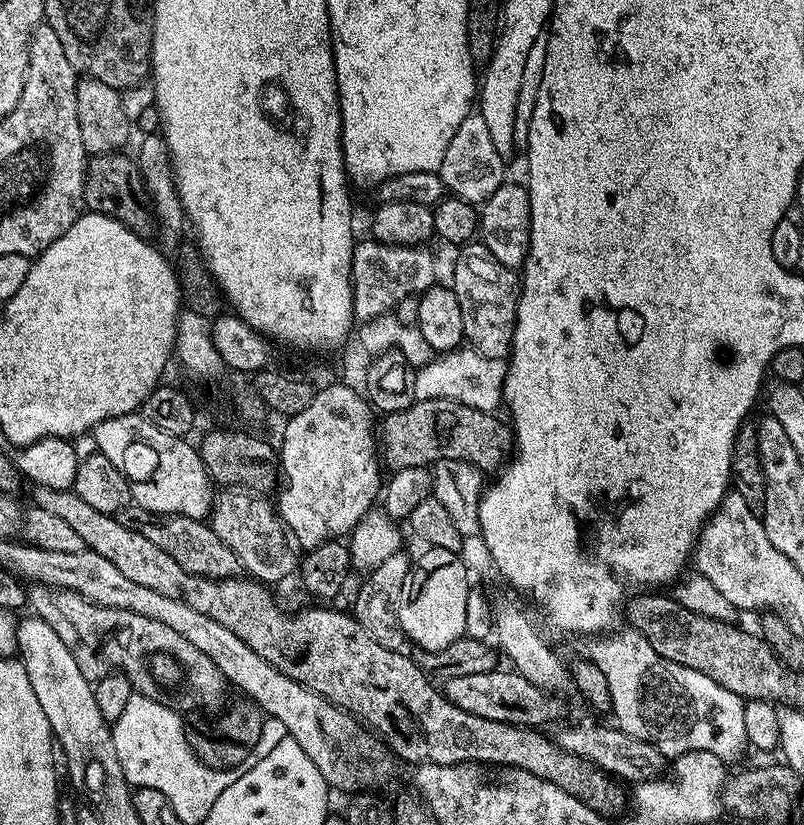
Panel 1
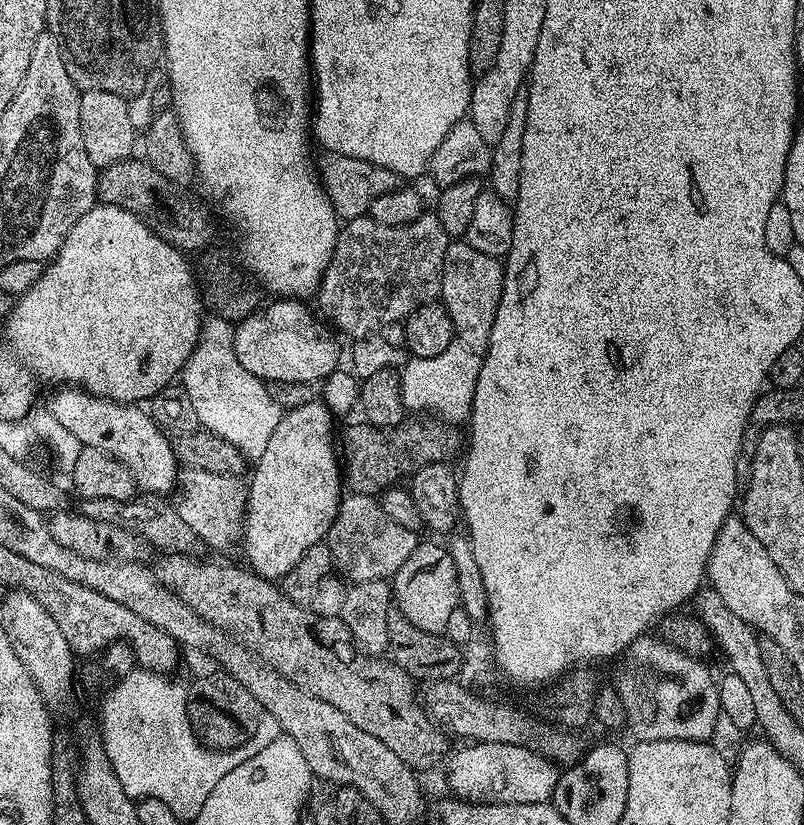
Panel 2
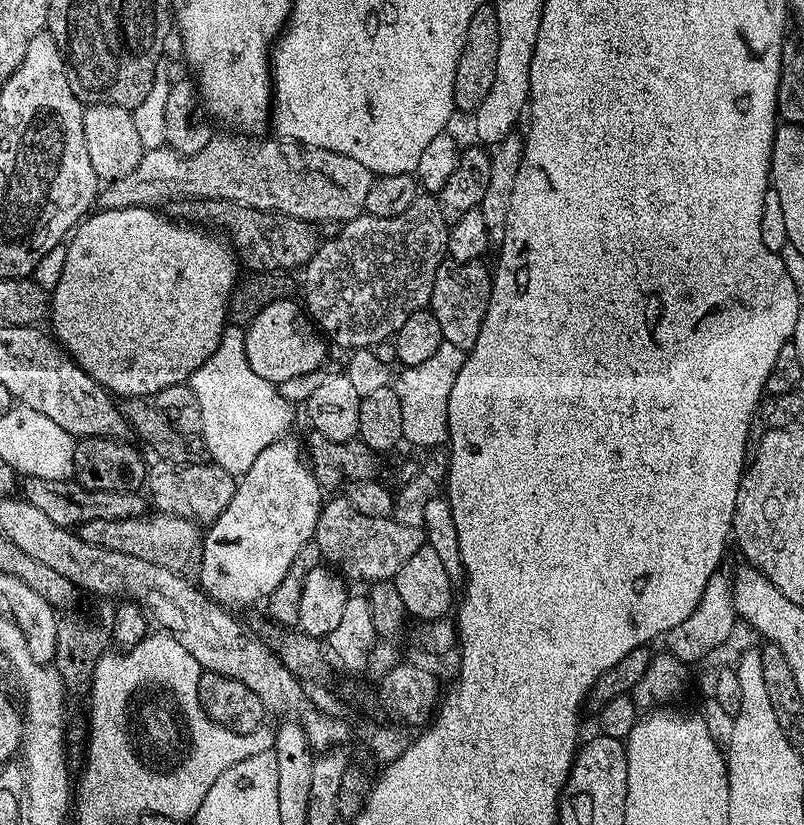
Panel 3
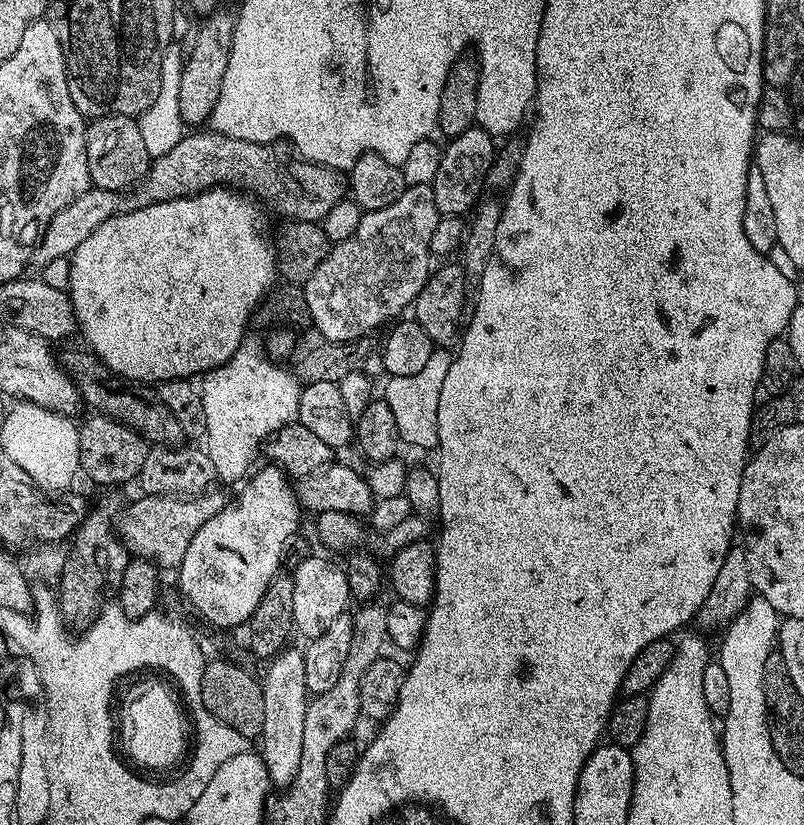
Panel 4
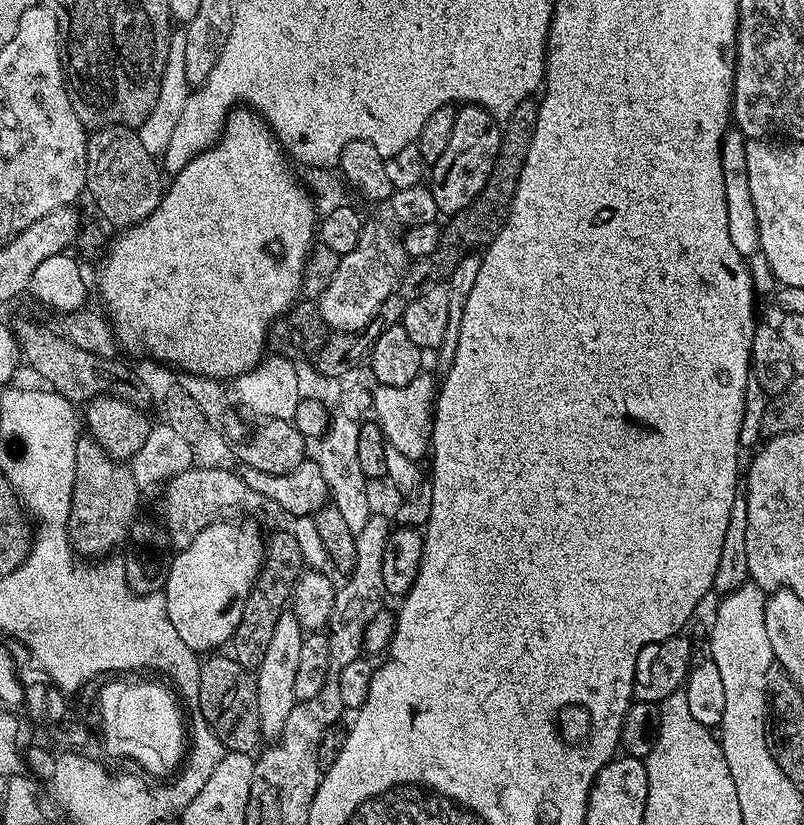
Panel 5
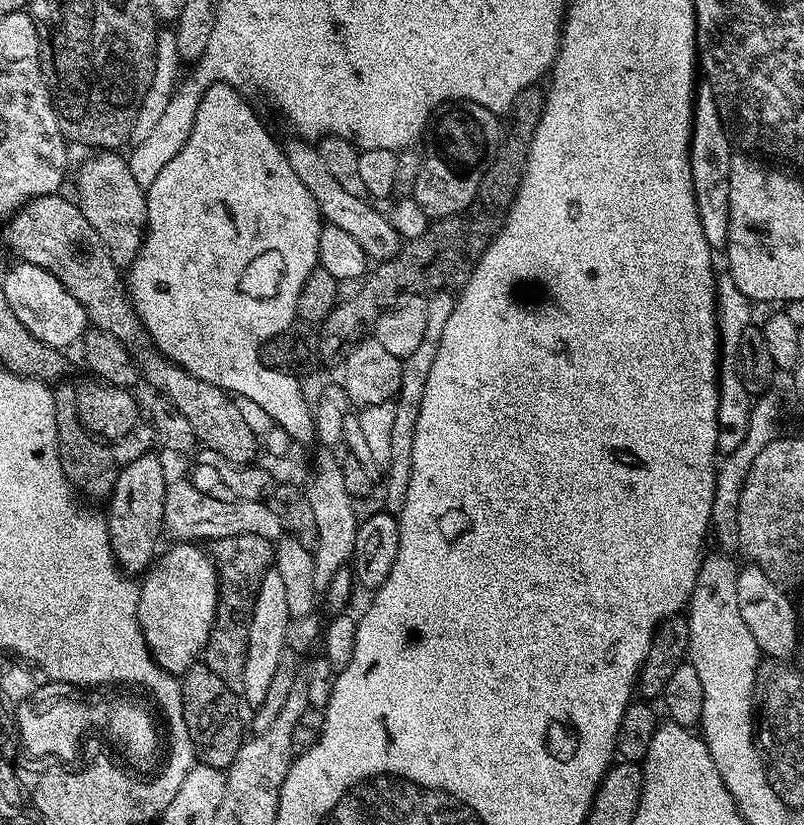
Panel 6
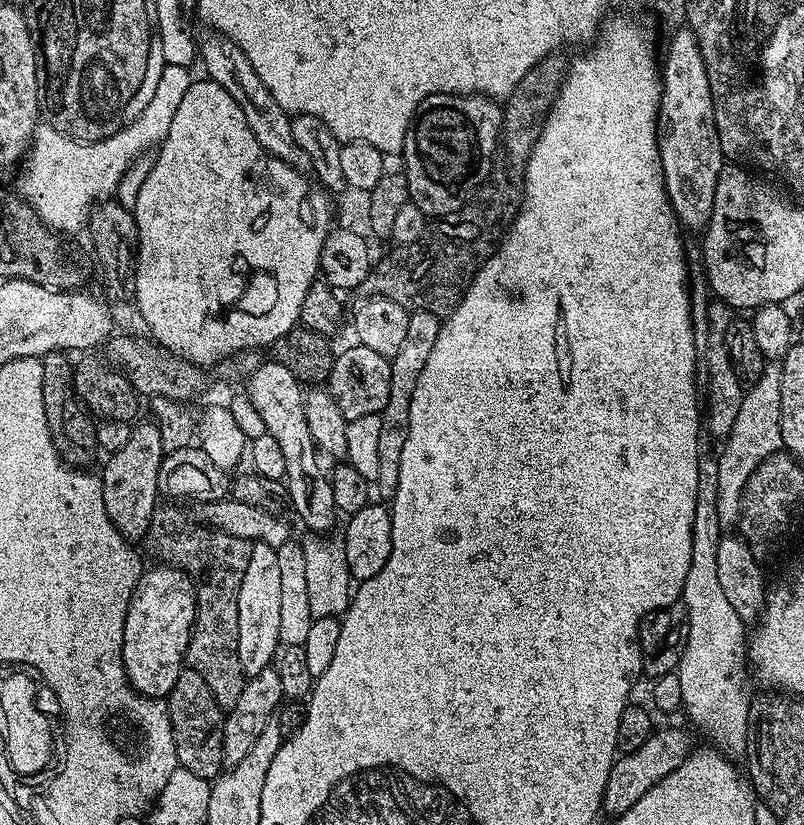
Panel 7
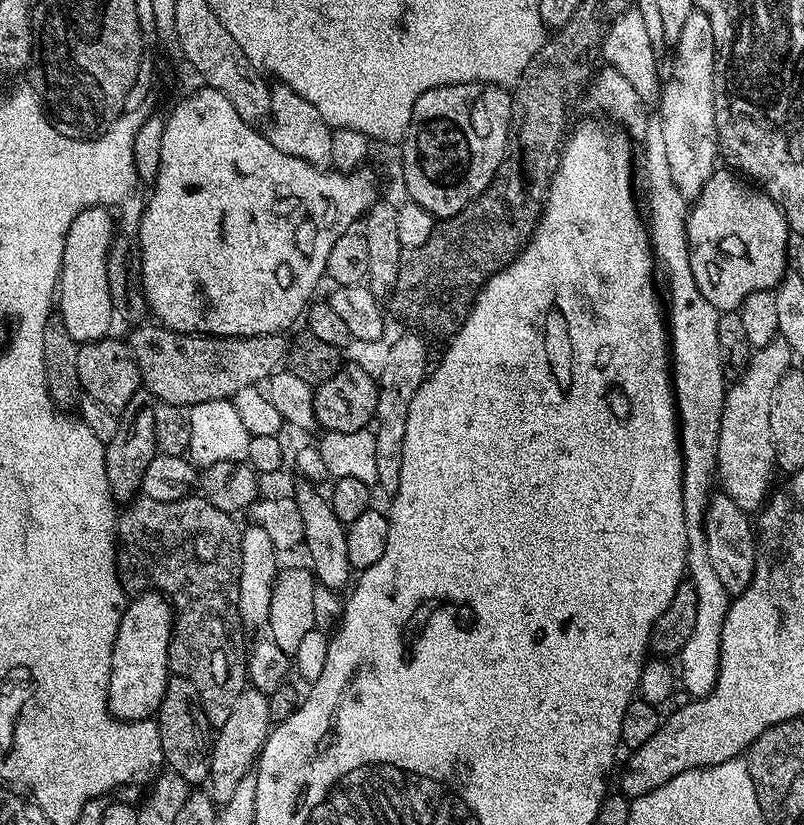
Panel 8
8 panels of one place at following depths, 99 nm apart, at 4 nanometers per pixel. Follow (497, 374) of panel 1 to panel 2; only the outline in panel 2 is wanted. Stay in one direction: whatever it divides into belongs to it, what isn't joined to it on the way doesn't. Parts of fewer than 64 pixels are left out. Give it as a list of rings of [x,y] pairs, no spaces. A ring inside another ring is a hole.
[[[460,341],[453,342],[433,358],[411,357],[401,369],[403,404],[407,411],[418,414],[420,410],[430,410],[450,424],[467,421],[471,417],[474,386],[481,372],[482,358],[479,353],[470,351]]]

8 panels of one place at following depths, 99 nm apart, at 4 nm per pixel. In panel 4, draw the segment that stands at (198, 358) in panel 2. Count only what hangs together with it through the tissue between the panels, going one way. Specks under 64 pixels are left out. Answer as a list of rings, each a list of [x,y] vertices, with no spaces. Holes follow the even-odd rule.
[[[245,335],[238,350],[222,366],[205,373],[200,382],[200,391],[206,413],[206,442],[204,449],[212,460],[215,477],[221,482],[241,483],[250,473],[251,466],[263,444],[276,432],[293,424],[298,419],[301,385],[295,375],[280,366],[266,351],[265,341],[260,335]]]

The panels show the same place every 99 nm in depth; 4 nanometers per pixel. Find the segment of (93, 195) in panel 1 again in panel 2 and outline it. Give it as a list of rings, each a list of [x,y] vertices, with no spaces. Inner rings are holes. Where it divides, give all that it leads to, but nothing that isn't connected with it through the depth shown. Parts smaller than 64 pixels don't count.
[[[129,158],[119,160],[110,166],[99,169],[96,177],[96,198],[99,203],[118,206],[122,210],[130,210],[152,231],[162,242],[174,246],[185,254],[200,254],[209,247],[208,244],[216,236],[216,220],[209,205],[203,199],[191,200],[188,196],[180,196],[175,183],[166,179],[147,159]]]

